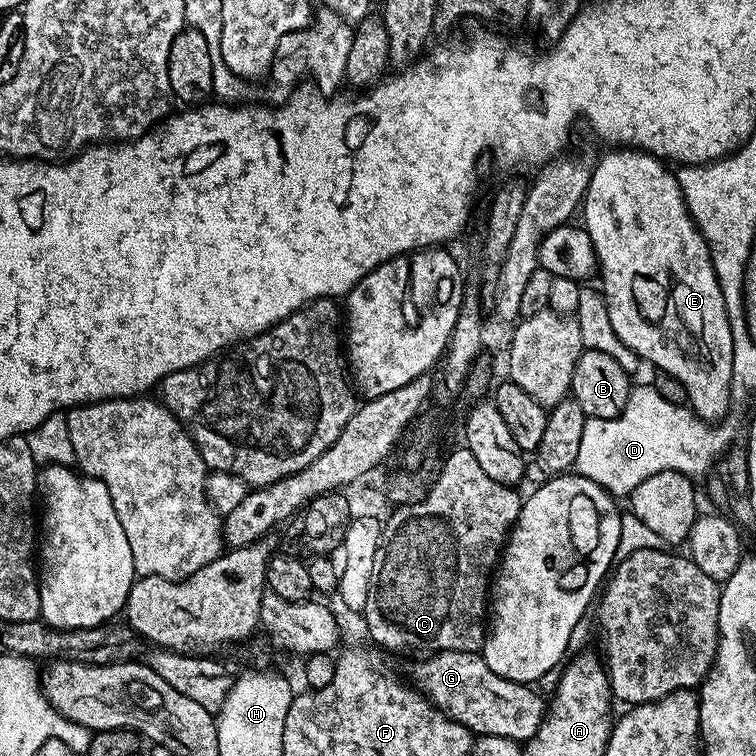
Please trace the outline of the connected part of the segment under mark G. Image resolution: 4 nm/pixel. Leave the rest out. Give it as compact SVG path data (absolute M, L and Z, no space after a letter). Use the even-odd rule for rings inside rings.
M434 652L425 655L412 668L411 683L419 691L431 700L435 708L445 712L452 720L457 720L462 726L466 726L477 737L497 736L498 738L510 738L517 742L528 740L538 730L546 715L546 700L539 696L535 687L519 684L513 680L502 678L486 666L483 655L480 652Z

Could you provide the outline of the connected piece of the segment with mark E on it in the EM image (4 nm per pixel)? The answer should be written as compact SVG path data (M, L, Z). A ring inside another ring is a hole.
M612 150L609 156L604 156L592 169L592 177L589 180L582 201L582 214L584 220L582 226L590 234L590 242L594 242L596 251L596 262L598 265L598 280L604 283L602 295L606 302L606 314L610 316L610 326L614 328L614 334L635 356L641 361L653 364L653 369L670 374L686 386L688 395L687 403L696 415L709 422L723 421L723 416L727 414L728 407L734 404L732 399L732 367L734 366L734 338L730 330L730 322L726 314L726 302L722 298L722 290L718 286L718 278L714 274L712 259L708 253L708 243L702 238L702 234L696 229L696 223L692 221L692 216L688 213L688 208L684 205L682 192L676 181L675 171L665 161L658 160L647 152L639 150ZM627 256L644 256L640 264L635 264L632 260L627 260Z

